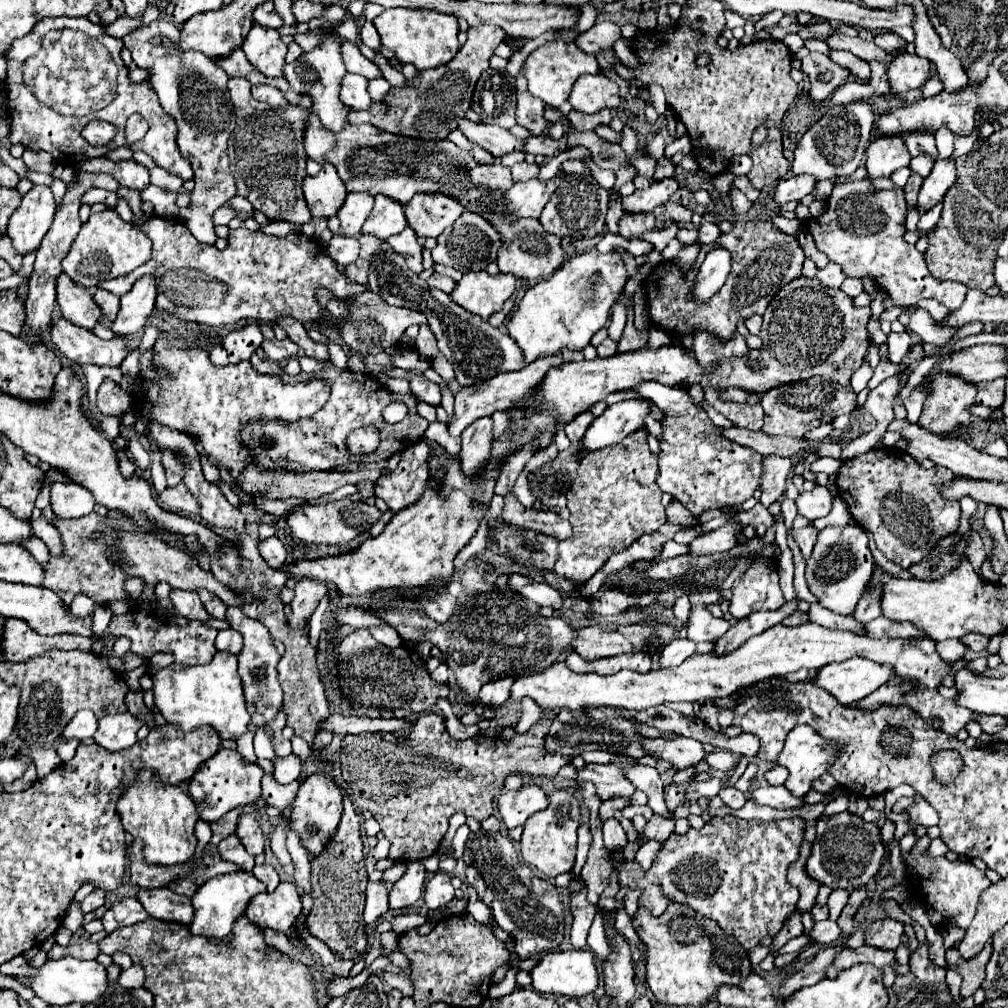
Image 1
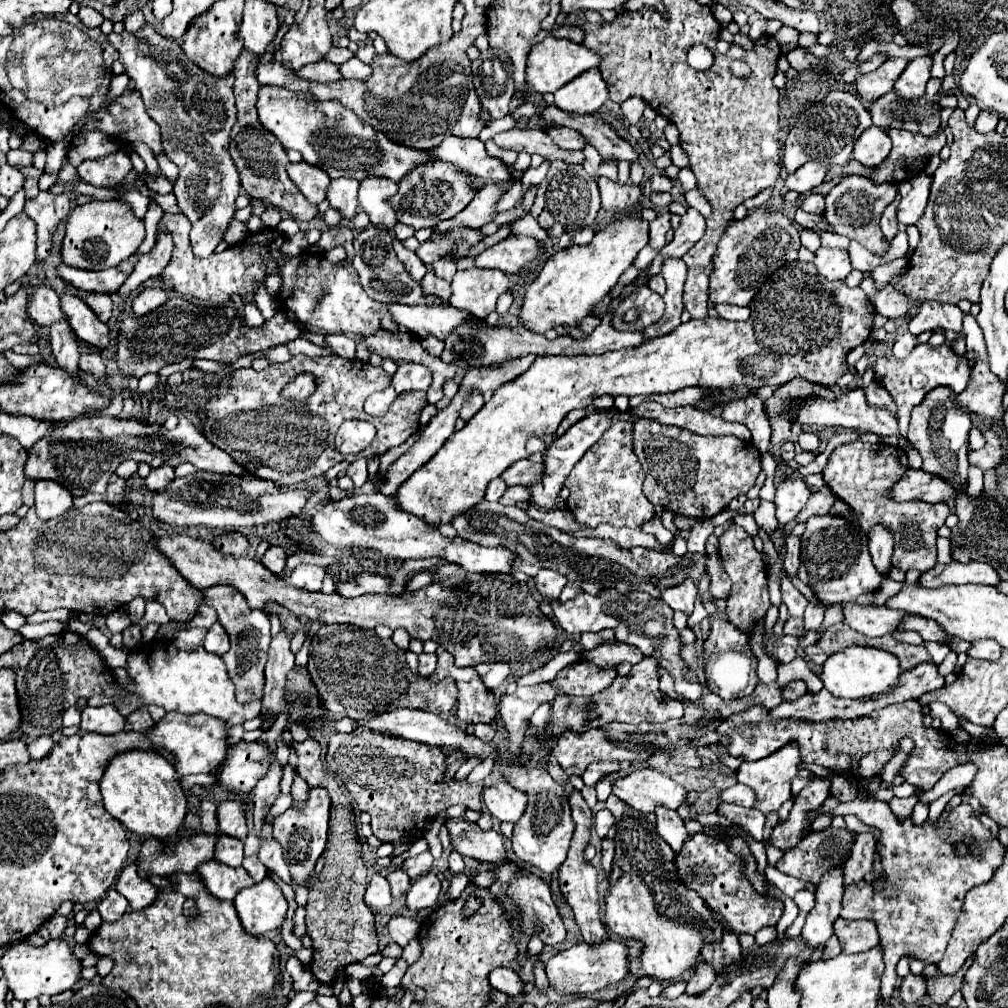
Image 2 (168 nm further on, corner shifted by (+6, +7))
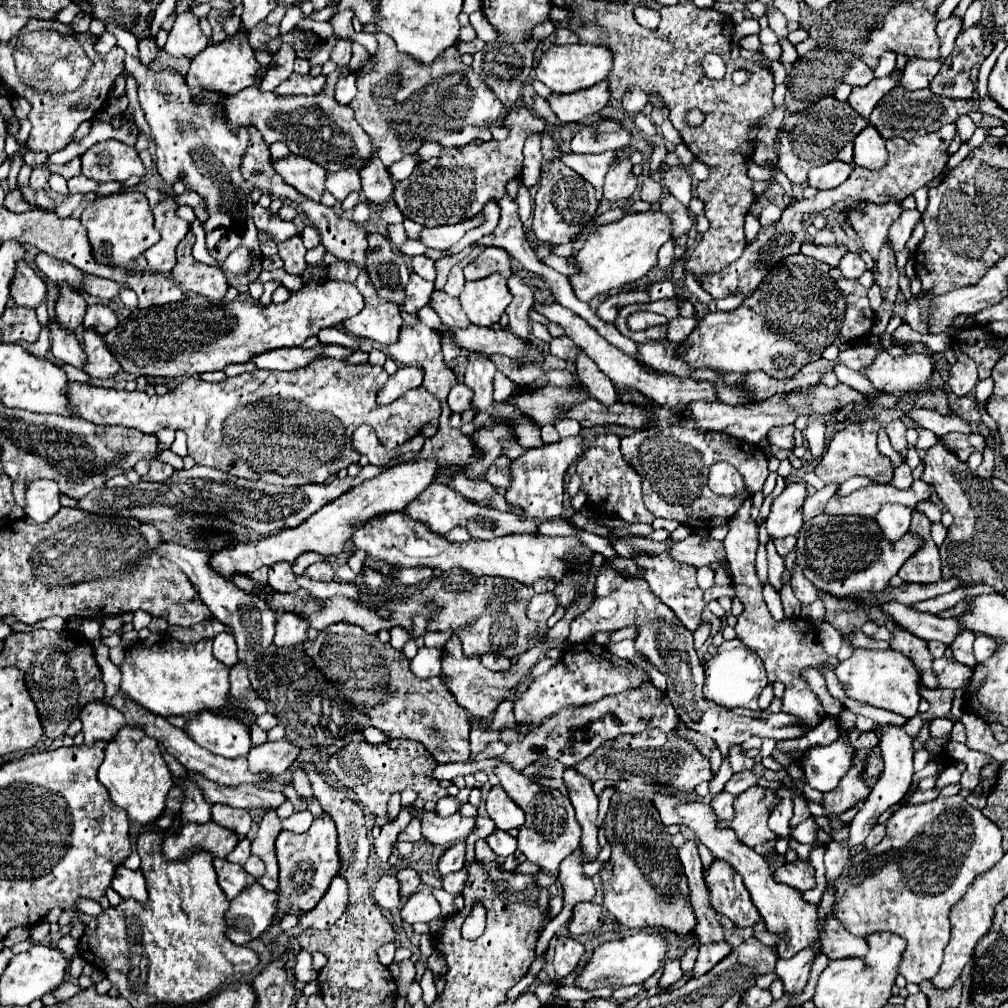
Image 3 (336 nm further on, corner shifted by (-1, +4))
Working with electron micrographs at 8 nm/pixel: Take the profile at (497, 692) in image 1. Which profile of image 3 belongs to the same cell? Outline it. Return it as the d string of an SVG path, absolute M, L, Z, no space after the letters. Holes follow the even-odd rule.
M490 653L490 655L484 655L484 657L482 657L482 665L484 665L486 669L490 669L490 671L508 671L510 665L512 665L512 661L510 661L510 659L504 659L504 657L500 657L500 655Z

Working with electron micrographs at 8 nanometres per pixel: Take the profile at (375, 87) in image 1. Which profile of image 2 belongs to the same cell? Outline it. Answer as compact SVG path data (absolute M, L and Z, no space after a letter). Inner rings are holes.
M359 58L347 60L345 64L339 66L339 70L341 70L341 76L343 76L343 78L363 80L363 78L369 78L369 76L371 76L371 68L369 68L367 64L363 64Z

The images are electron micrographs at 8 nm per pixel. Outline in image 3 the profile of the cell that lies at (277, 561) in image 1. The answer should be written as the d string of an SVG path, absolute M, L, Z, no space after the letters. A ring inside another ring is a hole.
M278 561L270 565L268 585L272 585L272 589L278 589L278 593L296 593L300 585L296 583L296 573L292 571L292 563Z

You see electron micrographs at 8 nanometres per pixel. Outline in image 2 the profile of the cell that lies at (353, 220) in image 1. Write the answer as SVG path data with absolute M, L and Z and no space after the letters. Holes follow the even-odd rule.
M353 178L331 180L327 190L327 200L333 208L343 212L343 218L353 218L357 210L357 188L359 182Z

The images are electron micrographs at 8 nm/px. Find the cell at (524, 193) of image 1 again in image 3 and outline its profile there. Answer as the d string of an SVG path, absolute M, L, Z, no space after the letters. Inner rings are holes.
M478 213L476 217L468 219L468 221L460 221L456 225L442 225L442 227L432 227L432 229L424 229L422 231L422 243L438 249L438 251L446 251L452 245L456 245L462 235L474 227L480 227L484 223L484 215Z

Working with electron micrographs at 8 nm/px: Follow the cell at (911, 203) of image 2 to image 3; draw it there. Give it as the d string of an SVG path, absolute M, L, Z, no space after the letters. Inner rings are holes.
M910 209L910 211L904 211L892 225L890 233L888 233L888 239L894 247L894 251L902 251L906 241L910 239L914 227L922 221L922 213L918 209Z

